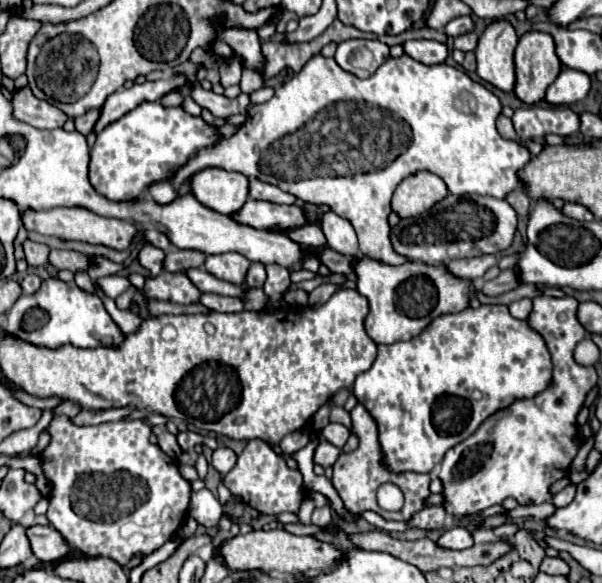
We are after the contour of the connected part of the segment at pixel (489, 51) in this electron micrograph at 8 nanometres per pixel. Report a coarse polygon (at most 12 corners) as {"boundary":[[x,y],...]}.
{"boundary":[[508,19],[478,39],[476,73],[514,89],[518,35]]}

